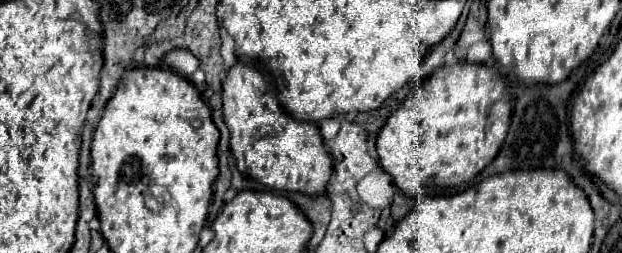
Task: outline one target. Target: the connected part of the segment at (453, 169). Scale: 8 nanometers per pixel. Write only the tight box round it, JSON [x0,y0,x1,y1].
[377,62,511,199]

